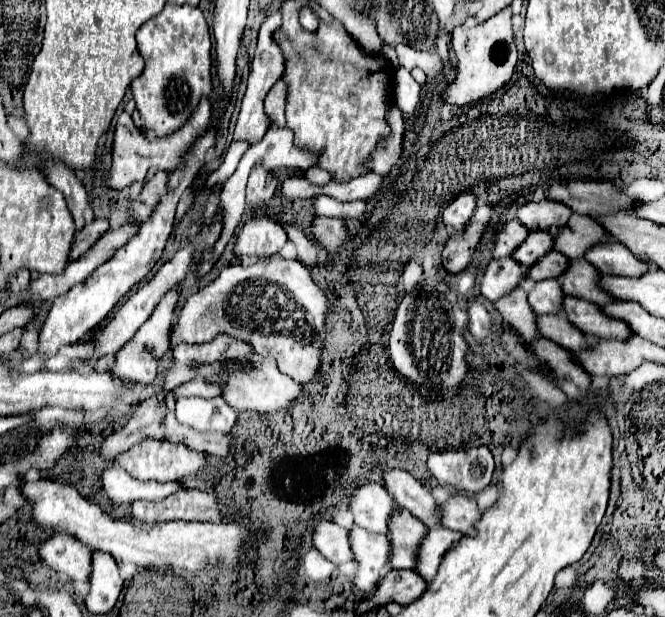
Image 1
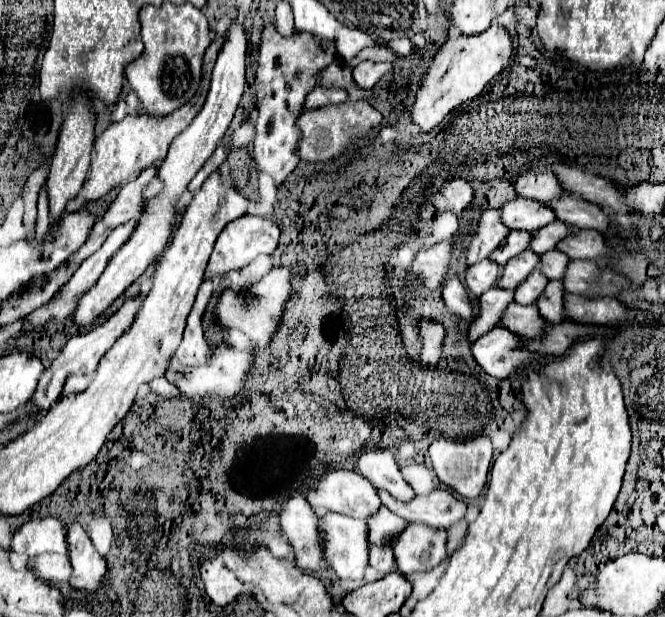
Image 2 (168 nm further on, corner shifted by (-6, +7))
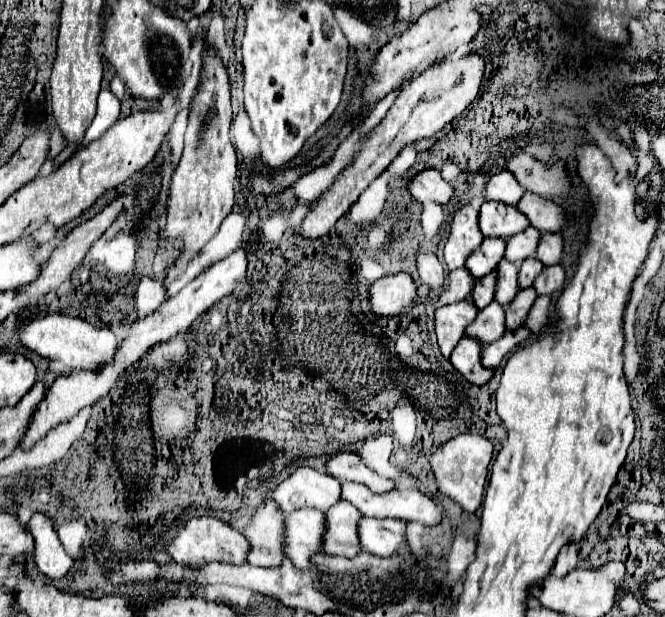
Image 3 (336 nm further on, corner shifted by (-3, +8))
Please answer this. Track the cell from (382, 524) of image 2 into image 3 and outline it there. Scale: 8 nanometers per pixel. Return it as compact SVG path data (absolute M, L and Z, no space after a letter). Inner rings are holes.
M336 502L332 510L326 510L326 534L320 552L354 558L360 552L358 520L360 512L350 502Z

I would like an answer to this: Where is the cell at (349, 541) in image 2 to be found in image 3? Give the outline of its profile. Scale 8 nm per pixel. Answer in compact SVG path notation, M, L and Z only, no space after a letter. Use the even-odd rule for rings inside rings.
M296 510L286 516L284 522L284 556L298 568L312 566L310 556L320 550L324 536L324 512L320 510Z

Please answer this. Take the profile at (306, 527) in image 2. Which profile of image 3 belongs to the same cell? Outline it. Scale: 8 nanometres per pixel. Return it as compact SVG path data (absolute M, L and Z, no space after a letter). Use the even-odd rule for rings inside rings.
M266 498L252 514L250 526L242 533L250 543L248 564L252 566L280 566L282 548L280 536L284 532L284 514L276 510L276 504Z

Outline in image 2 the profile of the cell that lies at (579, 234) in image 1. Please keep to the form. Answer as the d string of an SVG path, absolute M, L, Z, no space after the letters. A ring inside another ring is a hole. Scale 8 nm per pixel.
M553 221L547 227L541 227L533 241L531 241L531 251L535 253L547 253L551 249L555 249L555 243L559 243L559 239L563 239L563 235L571 235L571 227L563 227L563 223Z

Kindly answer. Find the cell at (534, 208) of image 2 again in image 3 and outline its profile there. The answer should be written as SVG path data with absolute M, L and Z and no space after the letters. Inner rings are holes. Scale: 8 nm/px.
M484 202L478 214L480 230L484 236L510 238L528 228L528 220L514 206L500 202Z

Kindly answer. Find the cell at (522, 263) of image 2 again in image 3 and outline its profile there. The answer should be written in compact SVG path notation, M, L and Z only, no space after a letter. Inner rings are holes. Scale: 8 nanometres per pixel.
M492 272L492 274L488 274L488 276L480 278L480 280L476 280L476 286L472 288L470 298L472 298L472 302L476 302L478 310L486 308L492 302L494 288L496 288L496 272Z

